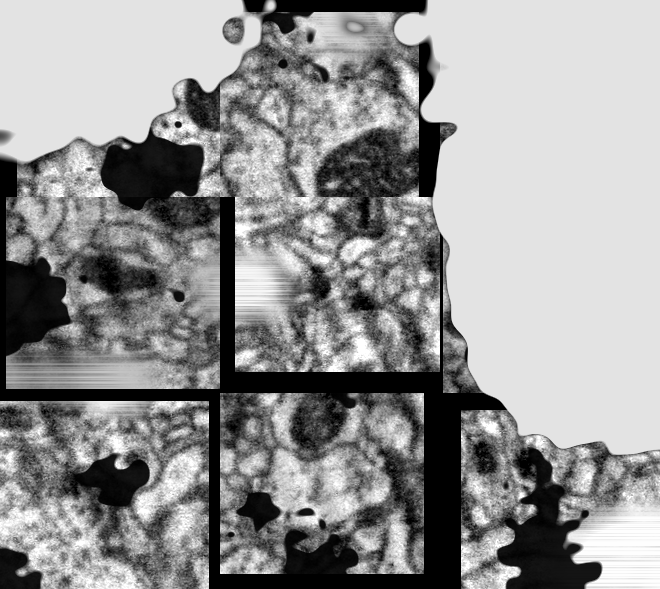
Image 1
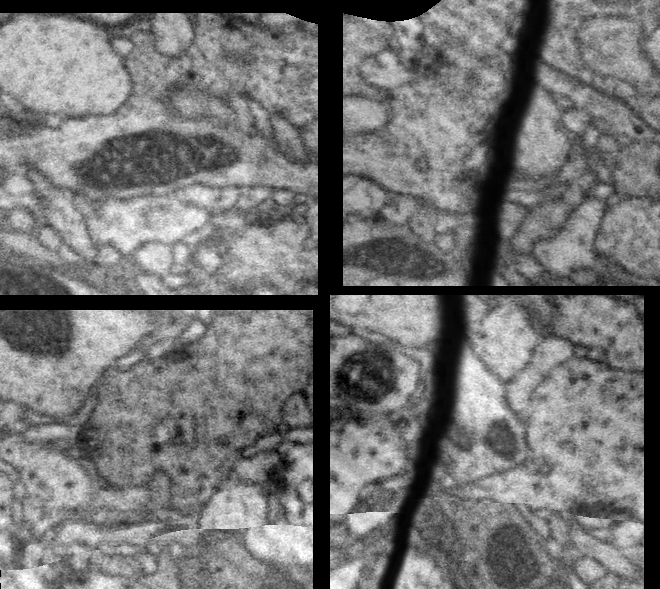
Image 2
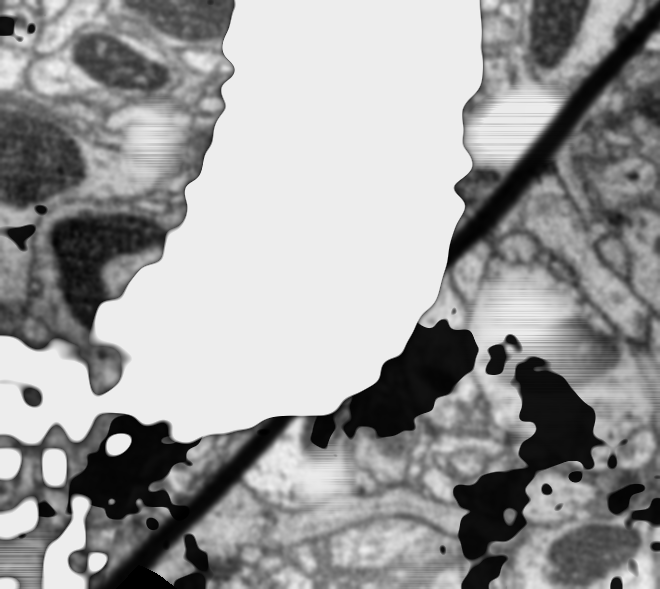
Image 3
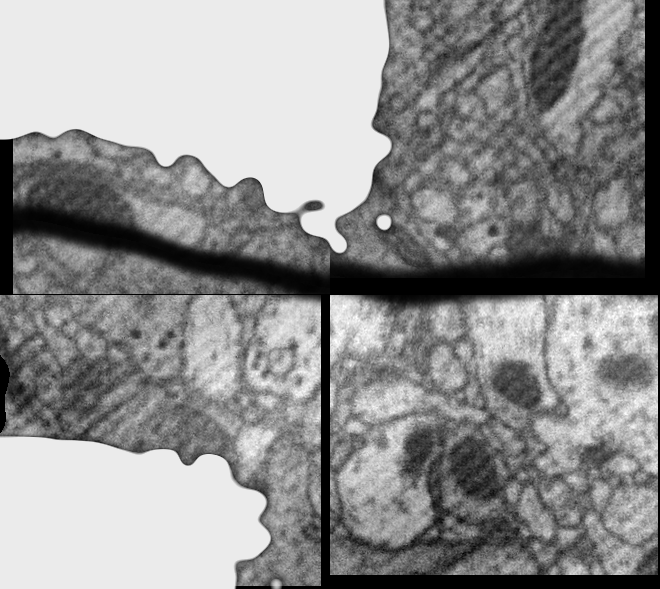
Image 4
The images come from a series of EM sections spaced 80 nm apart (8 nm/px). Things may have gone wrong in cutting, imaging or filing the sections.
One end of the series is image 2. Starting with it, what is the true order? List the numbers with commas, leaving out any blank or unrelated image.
2, 4, 3, 1

